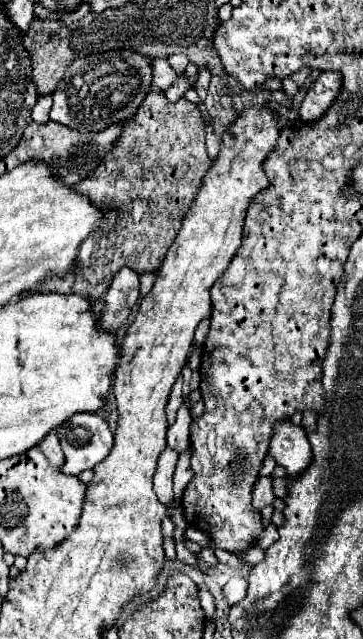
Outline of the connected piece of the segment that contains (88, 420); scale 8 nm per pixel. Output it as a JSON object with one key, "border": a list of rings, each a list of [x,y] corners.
{"border":[[[73,414],[57,428],[61,448],[65,452],[63,472],[77,476],[79,472],[97,466],[113,448],[113,432],[99,414]]]}

